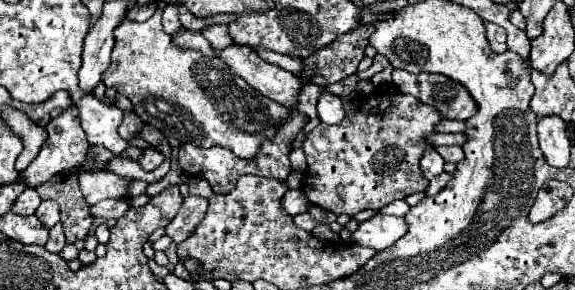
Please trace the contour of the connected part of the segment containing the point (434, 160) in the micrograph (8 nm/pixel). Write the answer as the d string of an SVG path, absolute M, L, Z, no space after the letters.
M426 150L426 154L420 160L420 168L422 168L422 172L424 172L424 176L428 180L432 180L434 176L442 174L444 172L444 164L446 164L444 158L436 150Z

